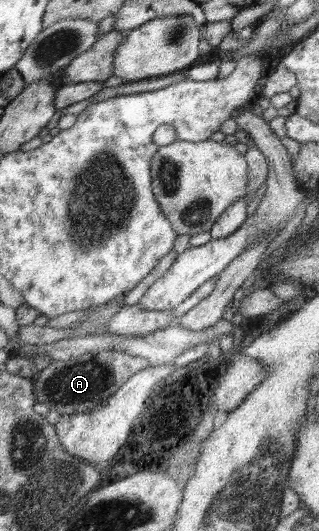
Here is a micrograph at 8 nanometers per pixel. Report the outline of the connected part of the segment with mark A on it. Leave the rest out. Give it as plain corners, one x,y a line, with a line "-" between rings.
101,350
72,360
52,360
51,364
34,378
36,402
42,402
50,410
56,410
63,415
78,412
89,414
101,403
105,403
129,378
147,366
148,361
144,358
122,350

